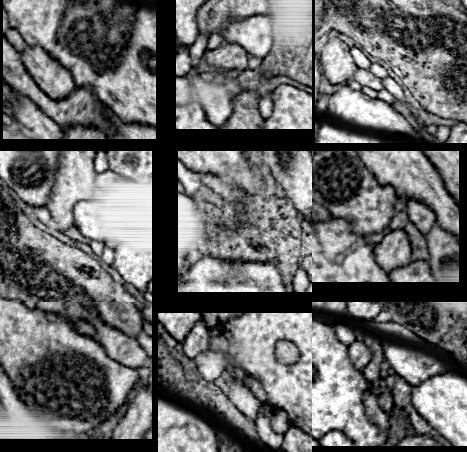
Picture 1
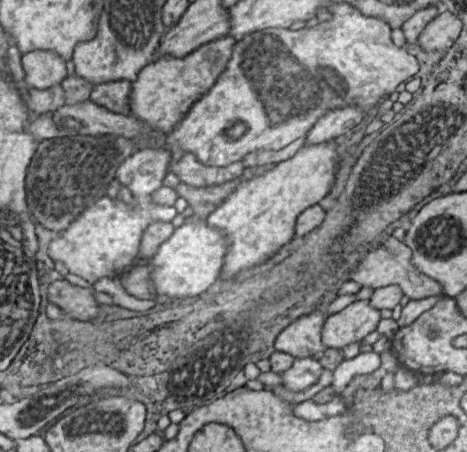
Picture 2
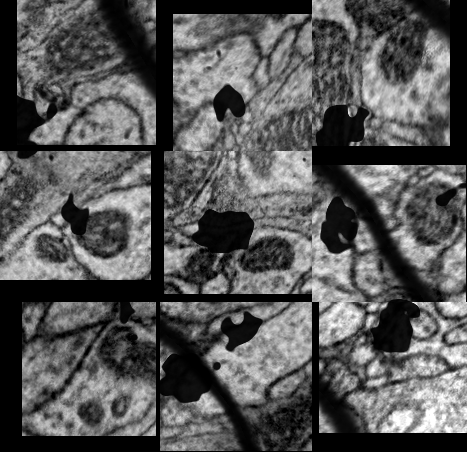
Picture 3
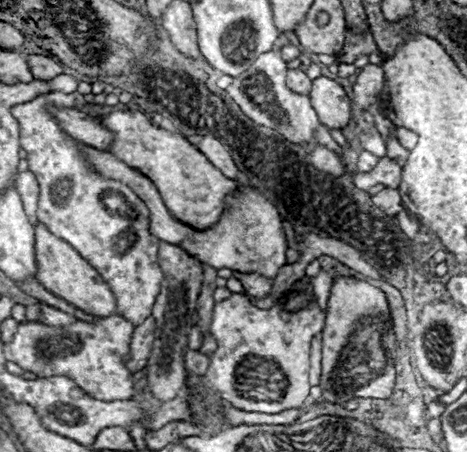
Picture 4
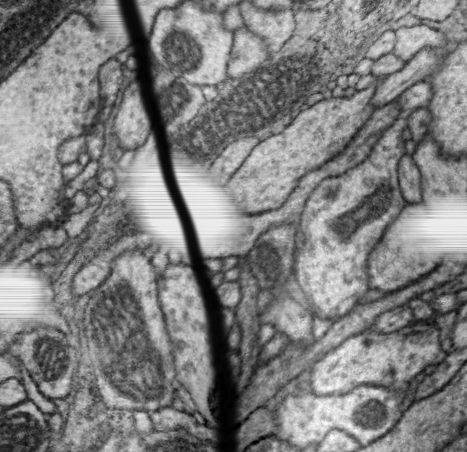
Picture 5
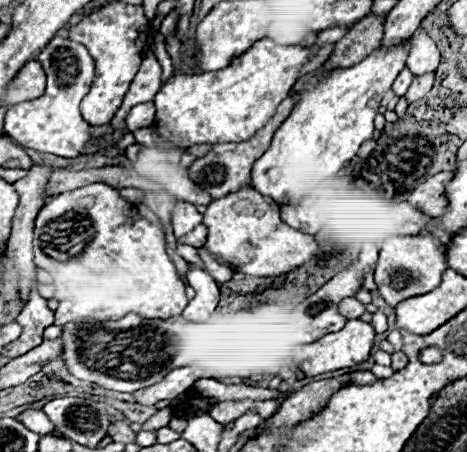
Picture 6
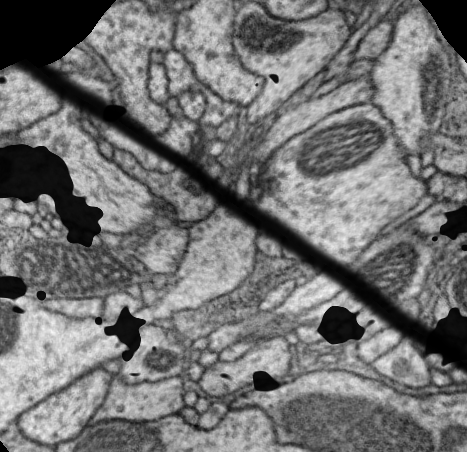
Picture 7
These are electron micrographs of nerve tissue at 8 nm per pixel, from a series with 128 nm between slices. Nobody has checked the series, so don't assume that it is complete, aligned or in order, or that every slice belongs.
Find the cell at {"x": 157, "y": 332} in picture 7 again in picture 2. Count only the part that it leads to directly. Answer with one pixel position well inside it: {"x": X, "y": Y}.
{"x": 454, "y": 239}

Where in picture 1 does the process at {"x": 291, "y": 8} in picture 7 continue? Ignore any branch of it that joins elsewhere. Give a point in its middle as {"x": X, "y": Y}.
{"x": 396, "y": 250}

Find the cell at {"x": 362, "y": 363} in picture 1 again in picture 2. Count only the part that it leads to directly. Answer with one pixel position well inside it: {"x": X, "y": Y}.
{"x": 189, "y": 172}

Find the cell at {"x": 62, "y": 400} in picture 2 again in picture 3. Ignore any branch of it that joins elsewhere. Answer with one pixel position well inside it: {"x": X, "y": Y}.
{"x": 196, "y": 264}

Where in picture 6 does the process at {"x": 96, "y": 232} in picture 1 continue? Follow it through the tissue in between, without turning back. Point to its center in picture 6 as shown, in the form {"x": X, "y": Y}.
{"x": 351, "y": 309}

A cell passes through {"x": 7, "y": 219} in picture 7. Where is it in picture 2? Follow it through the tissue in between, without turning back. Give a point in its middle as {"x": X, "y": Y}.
{"x": 418, "y": 23}

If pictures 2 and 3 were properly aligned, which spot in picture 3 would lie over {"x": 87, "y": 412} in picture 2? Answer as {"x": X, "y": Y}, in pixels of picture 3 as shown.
{"x": 260, "y": 250}

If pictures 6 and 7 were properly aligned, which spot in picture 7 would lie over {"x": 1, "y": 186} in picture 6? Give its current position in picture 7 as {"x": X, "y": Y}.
{"x": 385, "y": 62}

